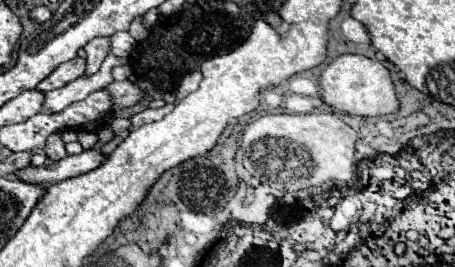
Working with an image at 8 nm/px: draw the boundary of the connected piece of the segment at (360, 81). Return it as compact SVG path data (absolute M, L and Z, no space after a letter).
M342 54L334 58L320 74L320 98L338 112L350 116L382 116L392 114L398 108L394 84L390 78L388 68L378 62L370 60L360 54Z

